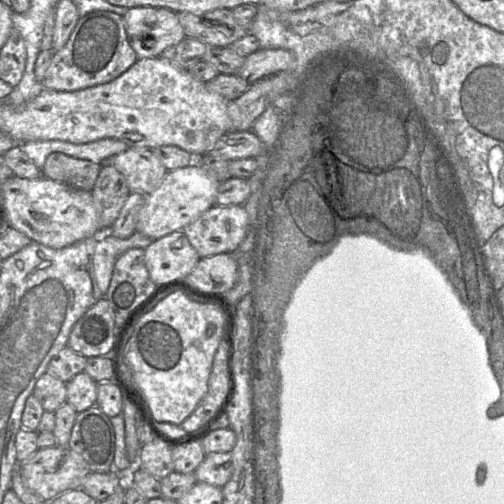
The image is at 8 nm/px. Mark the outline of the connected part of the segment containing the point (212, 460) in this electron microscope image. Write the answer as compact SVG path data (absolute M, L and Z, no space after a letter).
M214 452L206 454L204 460L194 471L197 482L222 488L231 478L233 464L231 453Z

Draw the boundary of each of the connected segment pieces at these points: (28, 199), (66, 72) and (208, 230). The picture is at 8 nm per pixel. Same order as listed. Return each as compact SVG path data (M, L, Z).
M14 175L4 183L2 195L9 226L39 244L61 249L106 233L99 226L99 216L90 191L75 189L45 177L25 179Z
M106 10L93 11L79 18L65 46L54 52L42 84L44 89L53 91L85 89L114 80L137 60L124 17Z
M214 205L213 207L209 208L207 211L205 211L198 219L196 219L194 222L192 222L191 224L187 225L186 227L184 227L182 230L178 230L178 231L183 231L189 242L191 243L191 245L194 247L194 249L197 251L198 255L200 258L206 258L206 257L210 257L216 254L221 254L221 253L231 253L233 252L235 249L237 249L237 247L241 244L241 242L244 240L248 227L250 225L250 220L248 217L248 213L246 212L245 208L243 205L227 205L227 206L218 206L218 205Z

